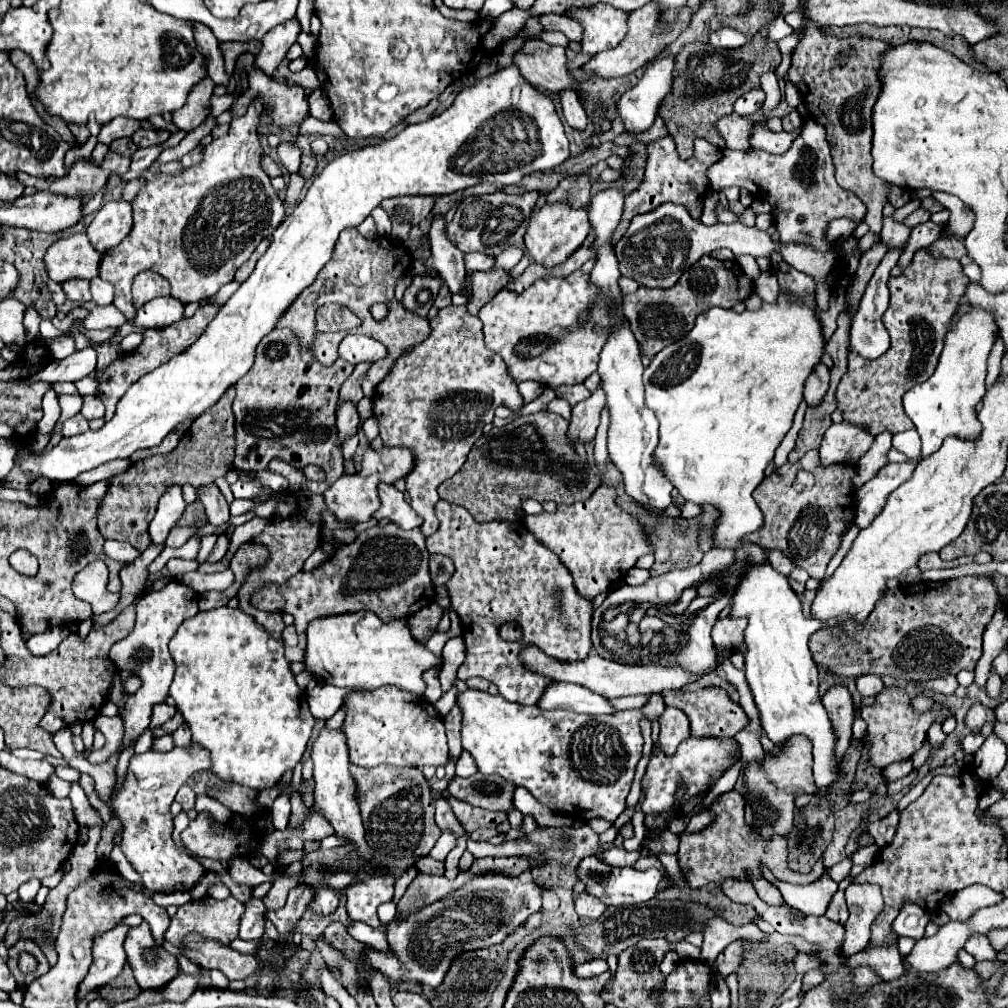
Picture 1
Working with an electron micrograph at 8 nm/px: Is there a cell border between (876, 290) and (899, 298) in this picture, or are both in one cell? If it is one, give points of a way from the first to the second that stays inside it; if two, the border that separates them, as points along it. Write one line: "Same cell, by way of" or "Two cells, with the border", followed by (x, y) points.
Two cells, with the border (886, 351), (890, 348), (891, 339), (890, 334), (886, 331), (886, 326), (882, 323), (882, 317), (889, 305), (889, 289), (887, 284), (891, 277)

